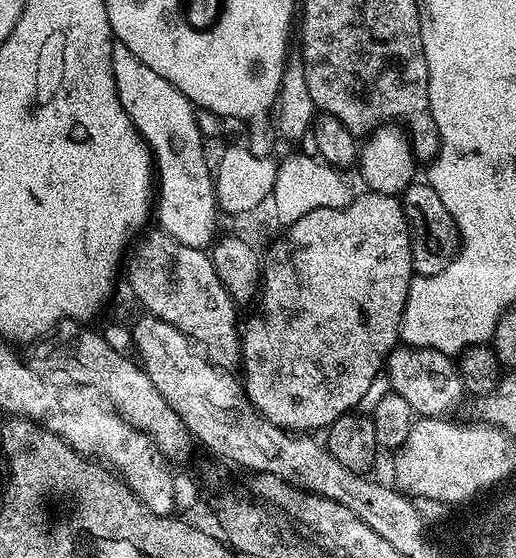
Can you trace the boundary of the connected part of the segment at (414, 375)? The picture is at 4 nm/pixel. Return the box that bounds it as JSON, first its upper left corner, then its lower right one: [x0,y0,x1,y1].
[386,346,465,417]

